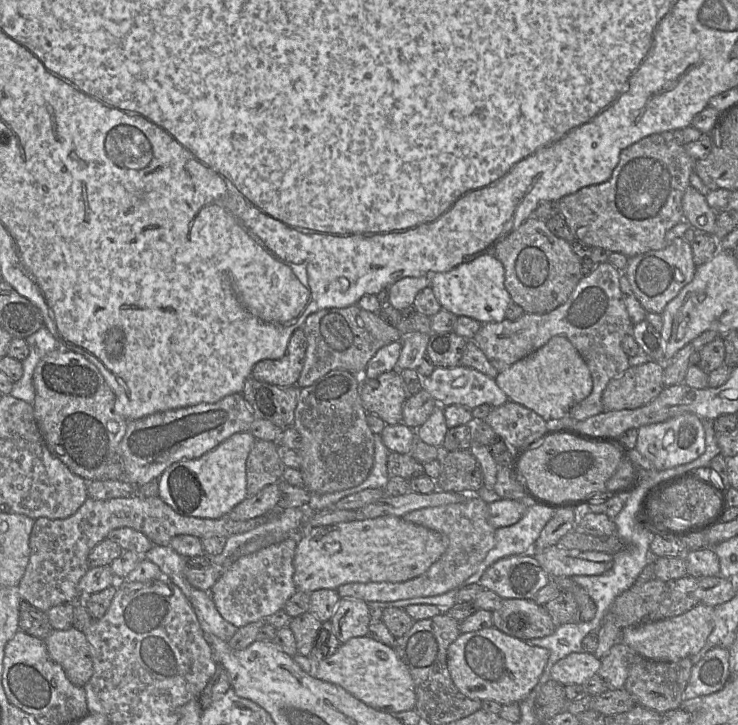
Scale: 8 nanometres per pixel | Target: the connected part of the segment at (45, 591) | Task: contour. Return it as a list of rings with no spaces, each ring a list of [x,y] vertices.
[[[133,495],[110,500],[95,500],[88,497],[81,507],[68,518],[53,520],[41,517],[34,521],[29,541],[29,562],[17,586],[19,595],[22,601],[28,602],[45,613],[59,604],[75,604],[78,602],[81,598],[78,583],[90,568],[88,564],[89,553],[108,536],[109,532],[118,528],[129,527],[143,533],[151,541],[153,546],[167,546],[171,539],[178,535],[191,535],[203,539],[212,536],[229,537],[234,534],[243,533],[264,523],[268,517],[269,515],[264,515],[244,521],[234,521],[229,517],[203,519],[178,514],[164,503],[159,496],[139,497]]]

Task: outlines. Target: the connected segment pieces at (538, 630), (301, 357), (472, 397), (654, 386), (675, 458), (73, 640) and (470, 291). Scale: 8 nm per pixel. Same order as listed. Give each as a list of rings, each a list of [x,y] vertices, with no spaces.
[[[503,599],[500,608],[494,610],[492,614],[495,628],[524,641],[549,636],[558,626],[545,606],[537,604],[533,599]]]
[[[302,328],[296,329],[289,339],[286,353],[279,359],[263,359],[255,364],[255,379],[280,387],[297,385],[304,366],[307,339]]]
[[[457,365],[456,367],[436,367],[430,376],[423,377],[422,387],[442,407],[458,405],[473,409],[482,404],[497,407],[509,401],[507,395],[500,389],[493,378],[462,365]]]
[[[651,361],[630,366],[603,391],[603,411],[635,409],[653,401],[664,388],[664,364]]]
[[[682,414],[668,421],[638,428],[636,450],[657,470],[688,464],[705,452],[703,420],[694,414]]]
[[[74,627],[53,629],[44,641],[49,656],[62,667],[69,681],[76,686],[85,686],[94,667],[90,645],[84,633]]]
[[[485,253],[450,271],[432,274],[430,287],[442,309],[456,316],[473,318],[481,324],[506,319],[506,310],[512,302],[504,285],[504,267],[492,253]]]

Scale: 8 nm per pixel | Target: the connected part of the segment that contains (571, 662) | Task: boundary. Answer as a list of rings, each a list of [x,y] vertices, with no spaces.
[[[570,653],[556,662],[551,669],[551,679],[564,685],[583,685],[598,673],[601,660],[594,654]]]

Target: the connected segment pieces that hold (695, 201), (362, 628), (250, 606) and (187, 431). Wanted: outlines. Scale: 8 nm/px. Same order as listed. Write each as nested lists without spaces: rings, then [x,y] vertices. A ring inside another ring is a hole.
[[[689,186],[682,199],[683,219],[698,232],[714,236],[717,212],[707,203],[705,195]]]
[[[352,597],[341,598],[330,621],[340,644],[353,637],[366,636],[371,622],[367,602]]]
[[[288,536],[283,541],[242,556],[222,572],[210,589],[210,596],[221,616],[241,628],[283,609],[287,600],[297,591],[293,581],[293,559],[298,537]]]
[[[234,393],[215,403],[200,403],[128,420],[118,451],[125,467],[122,480],[134,486],[157,480],[171,464],[199,458],[233,434],[248,431],[254,419],[242,393]]]

